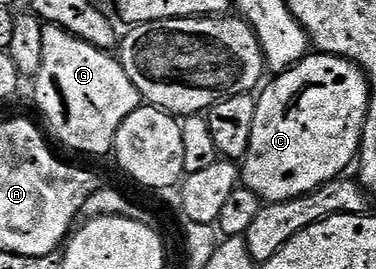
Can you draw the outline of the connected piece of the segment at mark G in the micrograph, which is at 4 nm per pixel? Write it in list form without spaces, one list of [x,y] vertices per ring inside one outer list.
[[[51,22],[45,23],[42,30],[42,66],[34,84],[36,104],[44,115],[46,128],[48,123],[47,131],[66,147],[88,156],[104,156],[107,152],[109,155],[122,122],[142,104],[140,92],[130,82],[130,74],[126,74],[111,51],[90,46],[90,42]]]

